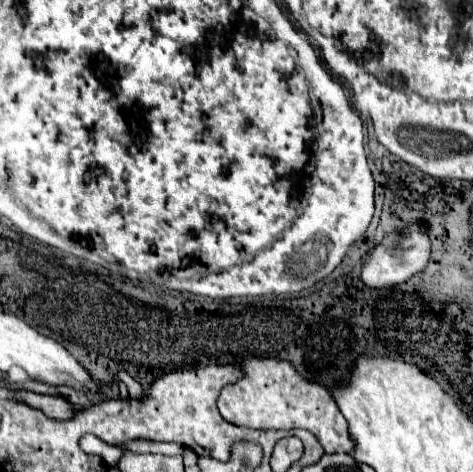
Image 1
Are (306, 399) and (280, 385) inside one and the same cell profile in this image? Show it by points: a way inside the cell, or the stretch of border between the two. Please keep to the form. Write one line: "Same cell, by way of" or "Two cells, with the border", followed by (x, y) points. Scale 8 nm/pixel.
Same cell, by way of (304, 399)

